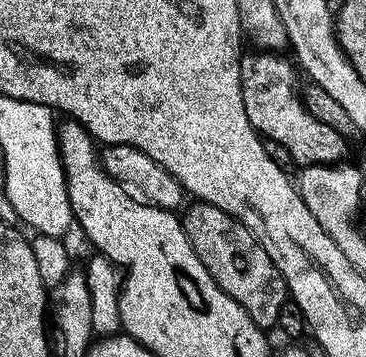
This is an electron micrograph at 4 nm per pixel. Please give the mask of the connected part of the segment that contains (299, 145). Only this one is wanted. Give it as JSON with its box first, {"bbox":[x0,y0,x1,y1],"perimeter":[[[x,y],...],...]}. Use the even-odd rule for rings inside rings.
{"bbox":[242,52,348,168],"perimeter":[[[254,52],[242,60],[242,99],[244,112],[263,139],[275,142],[286,149],[286,154],[298,168],[303,166],[328,166],[343,161],[348,142],[340,132],[328,124],[316,120],[306,111],[305,101],[300,97],[300,86],[294,81],[300,78],[295,63],[289,57],[281,58],[278,52]]]}

